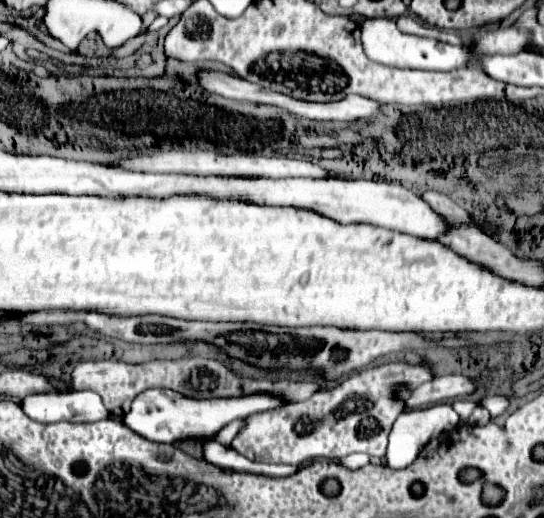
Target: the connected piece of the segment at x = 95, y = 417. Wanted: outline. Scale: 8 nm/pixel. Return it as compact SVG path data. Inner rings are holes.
M88 389L26 395L20 407L30 419L40 423L56 423L56 421L92 423L110 417L106 407L102 405L100 395Z

